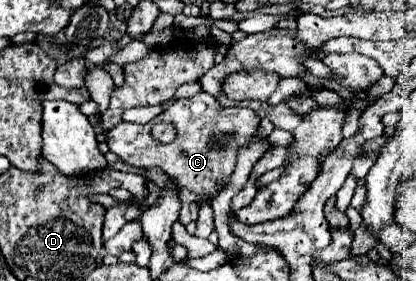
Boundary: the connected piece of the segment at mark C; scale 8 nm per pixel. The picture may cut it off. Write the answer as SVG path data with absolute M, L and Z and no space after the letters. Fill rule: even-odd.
M195 94L193 98L177 98L173 106L161 112L147 124L121 122L117 128L107 132L109 150L119 158L141 168L161 168L165 170L177 186L191 190L197 196L211 196L209 200L199 200L201 206L211 206L211 200L221 192L217 180L229 180L235 170L239 148L247 146L259 130L261 118L251 108L223 108L209 94ZM157 122L169 122L175 128L175 140L169 144L159 144L151 138L151 128Z

